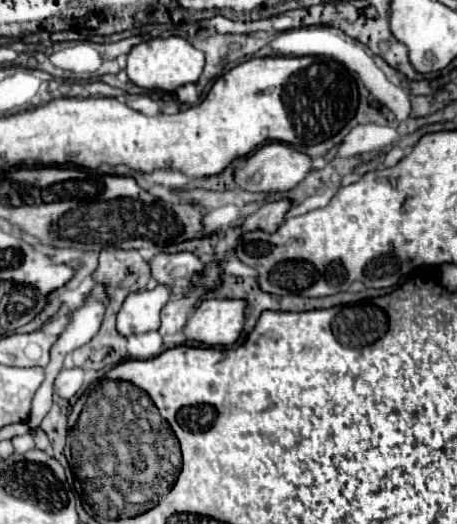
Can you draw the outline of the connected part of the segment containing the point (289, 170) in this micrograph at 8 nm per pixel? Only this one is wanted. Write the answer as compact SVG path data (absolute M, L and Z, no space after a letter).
M267 143L259 147L255 153L251 153L245 161L243 167L237 167L233 173L235 183L245 189L245 191L289 191L293 189L299 181L305 179L305 175L311 171L311 159L291 145L285 143Z

